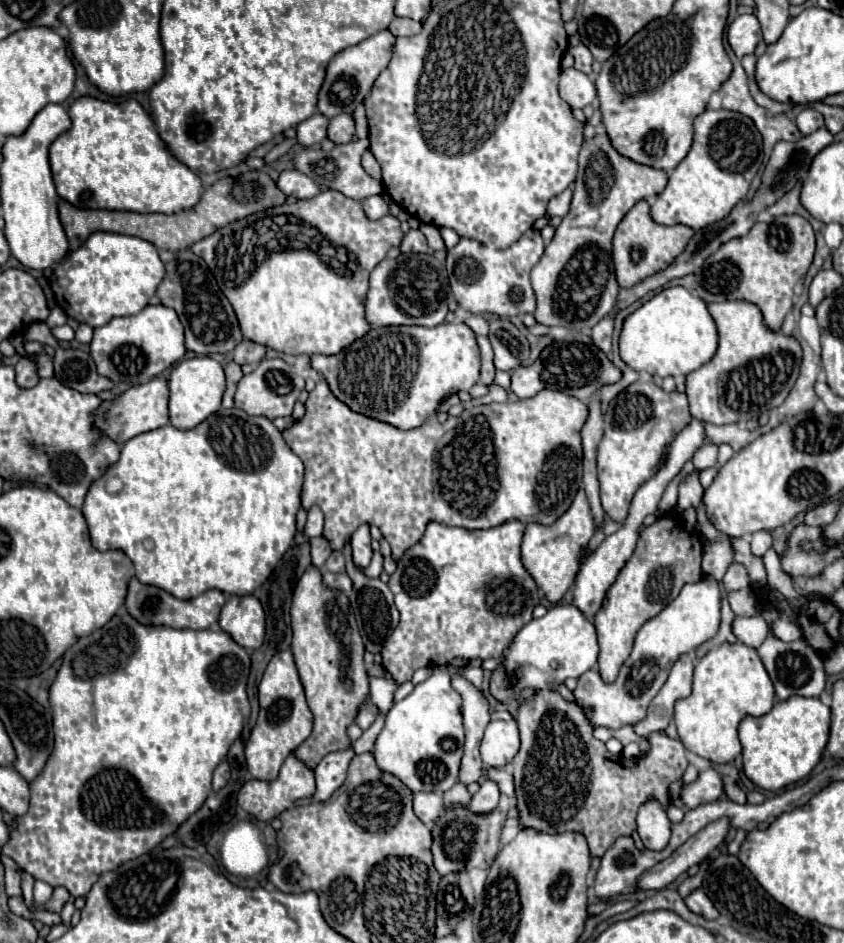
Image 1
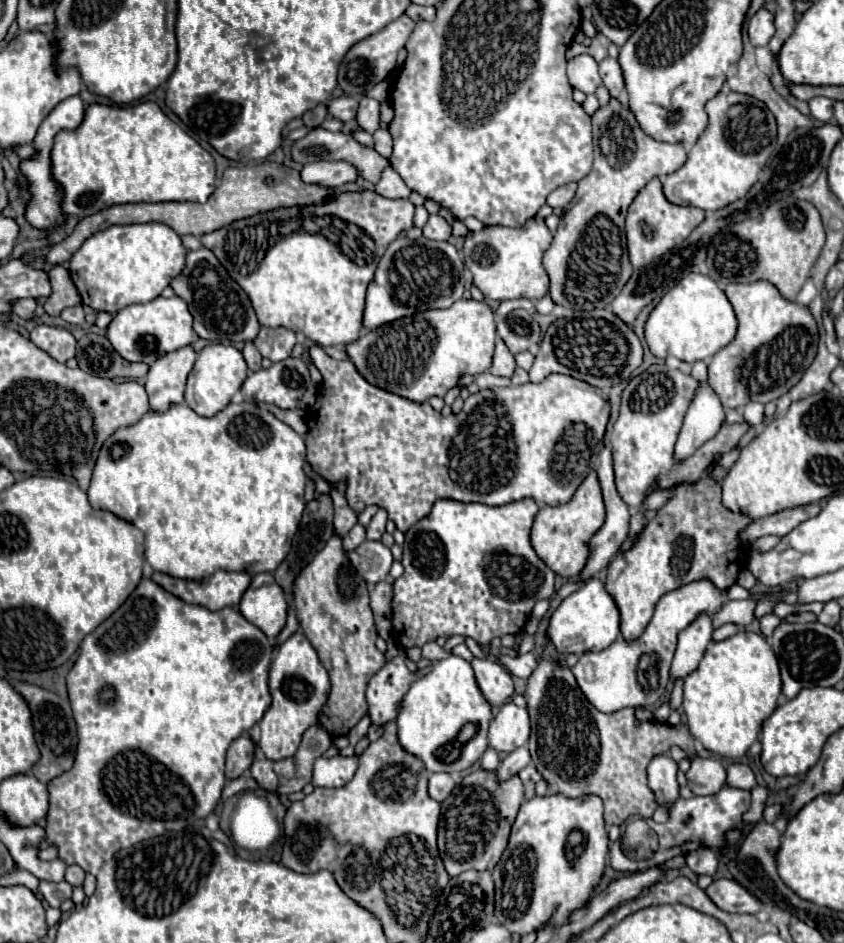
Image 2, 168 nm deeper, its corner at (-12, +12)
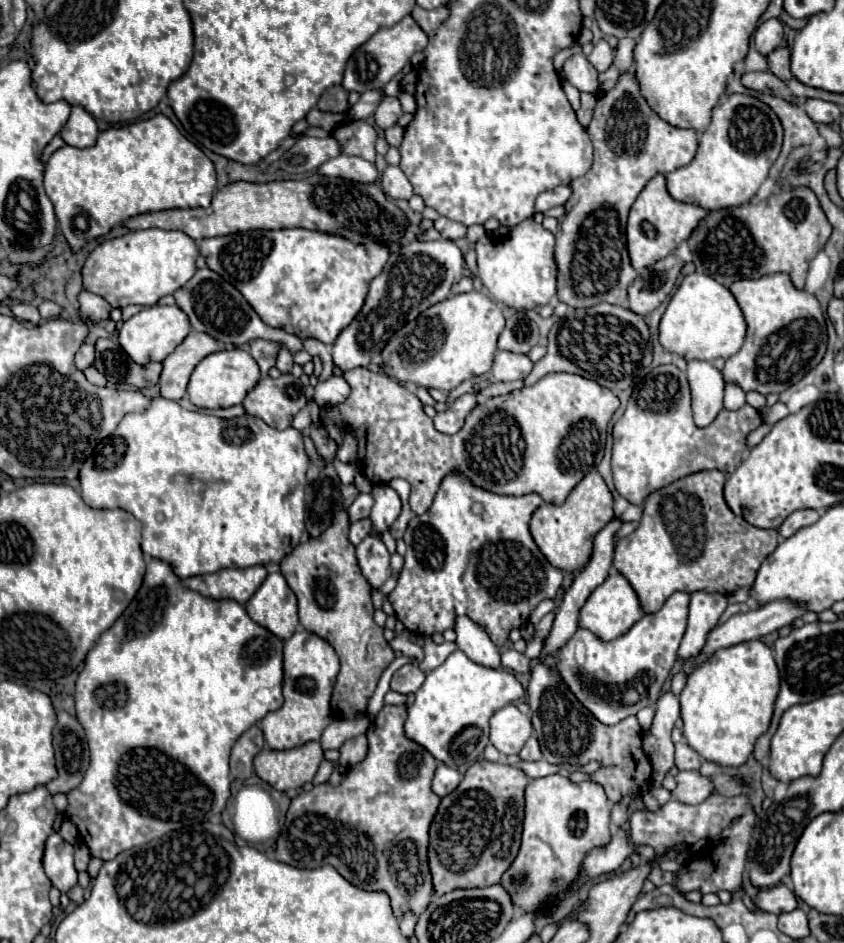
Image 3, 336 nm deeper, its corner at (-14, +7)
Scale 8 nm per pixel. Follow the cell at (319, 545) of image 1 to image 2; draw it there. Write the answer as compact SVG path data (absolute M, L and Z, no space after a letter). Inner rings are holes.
M334 496L336 502L336 516L334 516L334 532L338 536L346 536L348 530L358 522L358 516L354 514L354 510L350 510L348 502L344 496Z

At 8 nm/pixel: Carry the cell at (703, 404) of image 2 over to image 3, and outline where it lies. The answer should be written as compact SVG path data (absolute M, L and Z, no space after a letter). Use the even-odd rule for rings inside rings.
M708 361L688 363L688 381L692 389L692 413L696 427L708 427L724 409L724 381Z

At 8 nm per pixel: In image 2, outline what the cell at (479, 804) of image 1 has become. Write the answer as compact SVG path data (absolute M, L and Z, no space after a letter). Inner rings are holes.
M522 746L522 748L510 752L510 754L502 760L502 764L500 764L500 768L498 768L498 776L500 776L502 780L506 780L506 778L514 776L516 772L520 772L522 768L526 768L530 762L532 762L530 752L528 752L526 746Z

